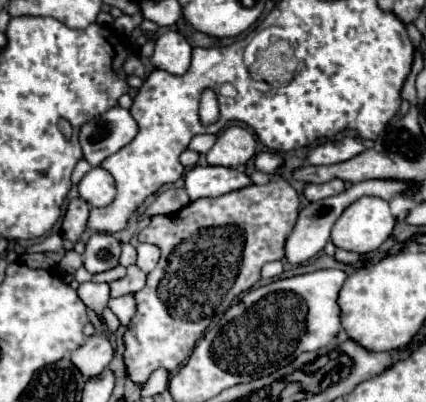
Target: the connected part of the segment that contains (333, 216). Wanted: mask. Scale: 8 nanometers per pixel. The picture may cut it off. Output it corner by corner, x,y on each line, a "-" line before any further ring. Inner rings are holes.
372,179
372,181
362,181
362,183
356,183
356,185
350,185
346,191
342,191
340,195
334,195
334,197
328,197
324,201
316,201
316,203
308,203
300,215
298,215
298,221
292,229
292,233
286,237
286,243
284,243
284,253
286,253
286,261
290,265
300,265
308,259
312,259
316,253
320,253
324,249
324,245
330,241
330,229
332,225
336,223
336,219
342,215
342,211
354,203
356,199
364,197
364,195
370,195
370,197
382,197
386,201
390,201
392,197
406,197
406,189
410,185
408,183
400,183
400,181
392,181
392,179
386,179
386,181
378,181
378,179

